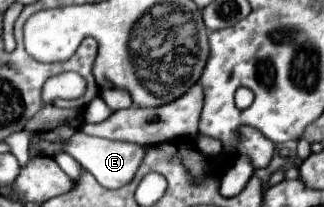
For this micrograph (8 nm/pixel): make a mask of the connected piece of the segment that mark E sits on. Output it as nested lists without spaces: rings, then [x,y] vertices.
[[[74,133],[68,141],[62,141],[62,143],[64,143],[64,151],[72,155],[88,173],[92,173],[96,181],[106,189],[118,189],[130,183],[142,159],[148,153],[146,145],[136,145],[136,143],[126,143],[126,141],[108,141],[108,139],[90,137],[84,133]]]

